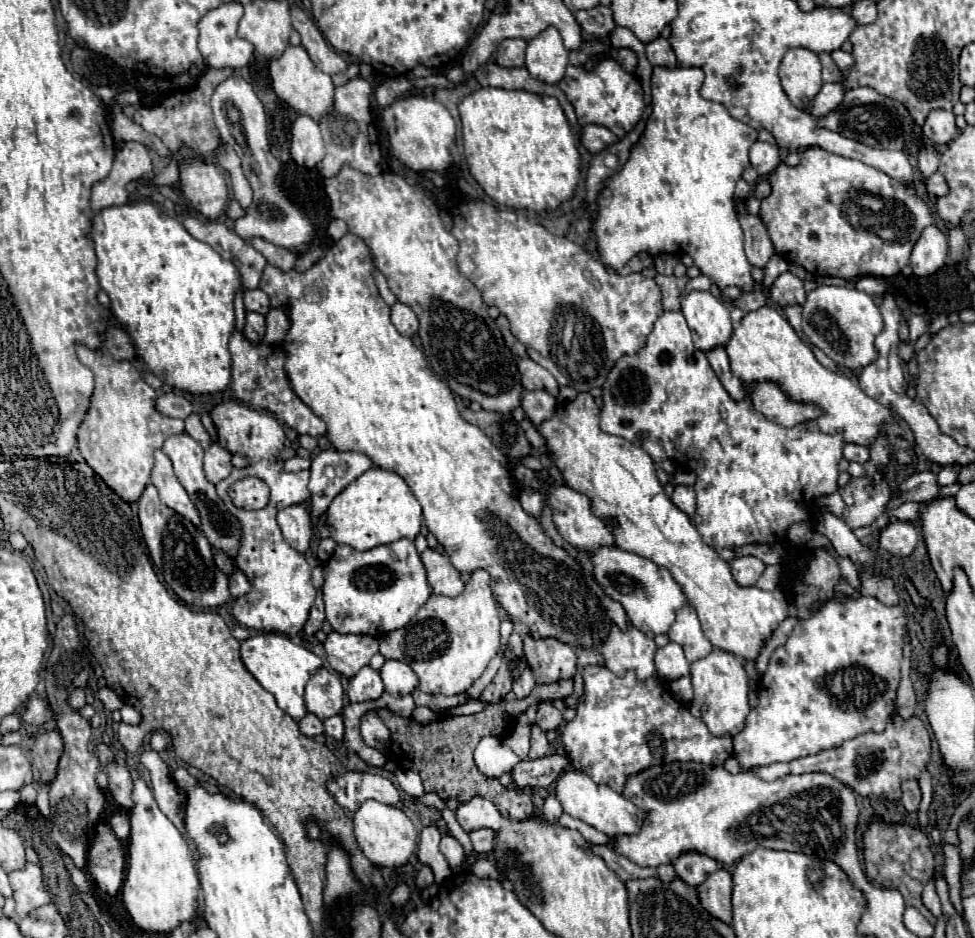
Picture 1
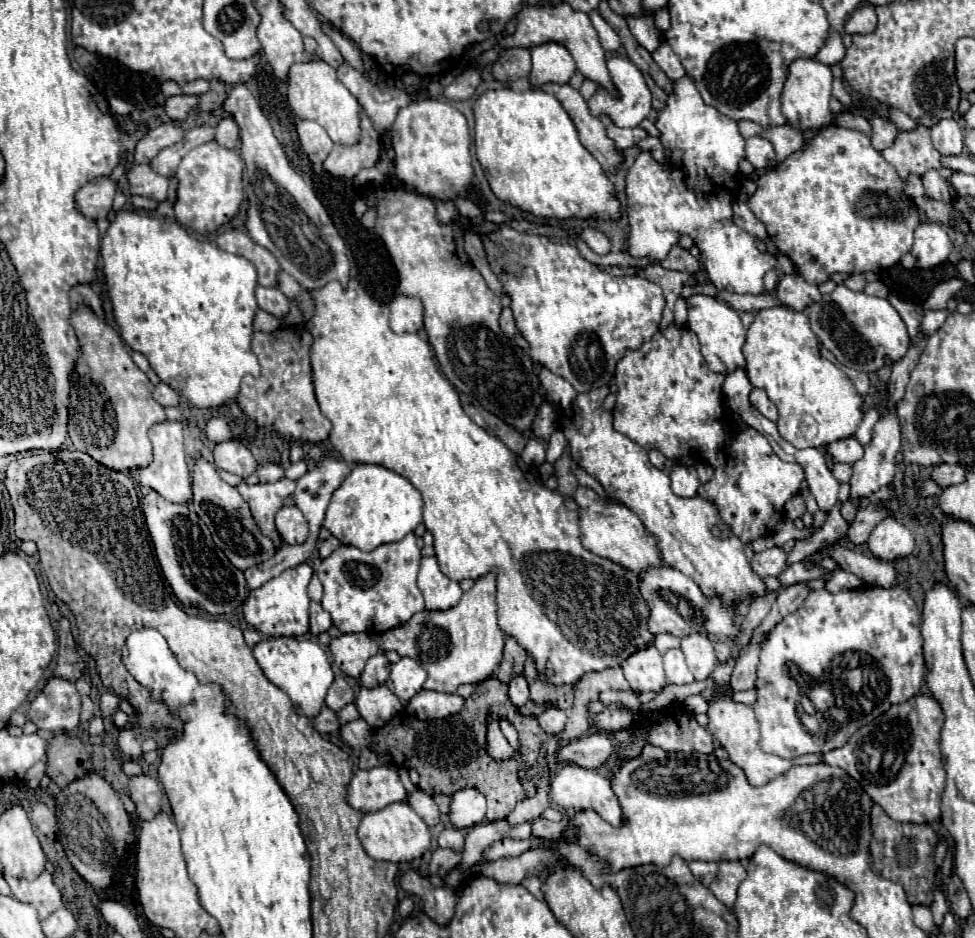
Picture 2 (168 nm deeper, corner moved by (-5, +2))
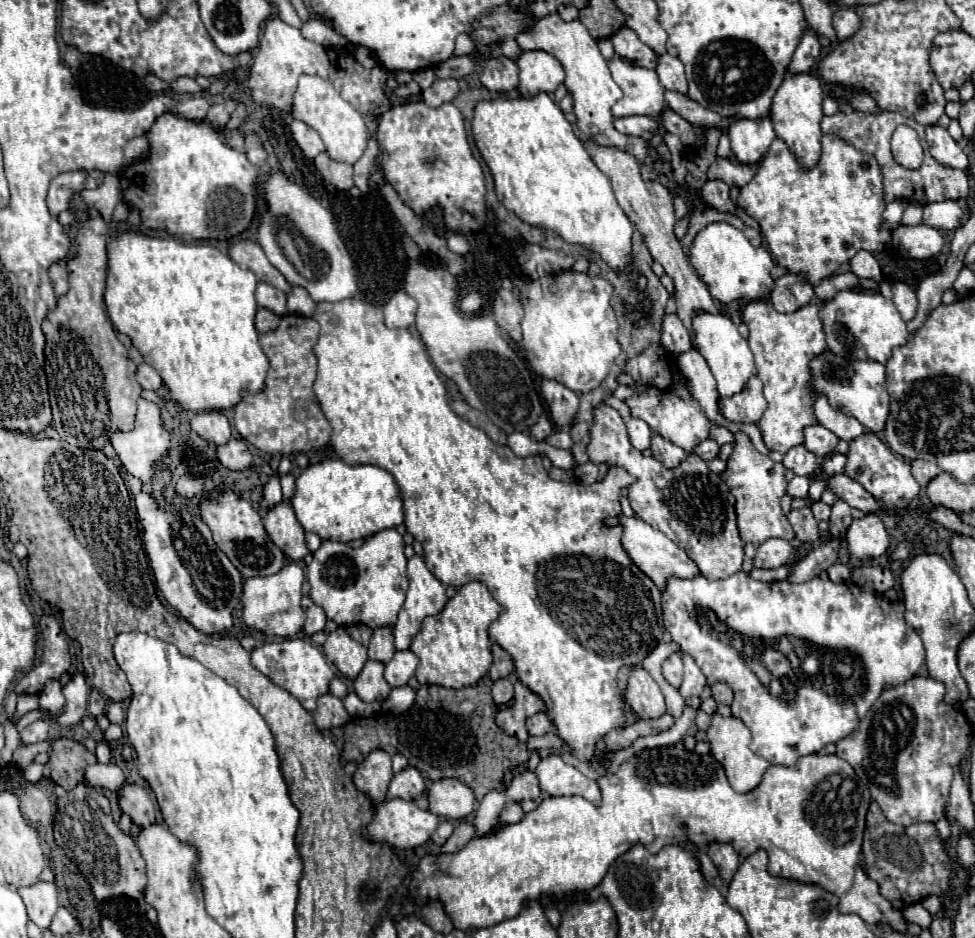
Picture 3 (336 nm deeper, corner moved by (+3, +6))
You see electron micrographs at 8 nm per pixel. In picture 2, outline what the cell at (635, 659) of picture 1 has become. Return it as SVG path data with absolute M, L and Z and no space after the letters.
M654 645L634 651L626 661L622 661L622 671L632 691L660 691L666 685L662 653Z

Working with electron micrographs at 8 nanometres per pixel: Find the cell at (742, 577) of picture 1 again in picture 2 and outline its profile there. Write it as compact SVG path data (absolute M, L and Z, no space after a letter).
M772 547L762 553L754 553L754 557L750 559L750 567L760 577L778 577L784 571L784 561L786 553L780 547Z

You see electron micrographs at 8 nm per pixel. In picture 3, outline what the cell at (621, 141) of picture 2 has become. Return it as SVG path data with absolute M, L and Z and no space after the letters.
M634 115L634 117L616 119L614 127L626 135L640 135L644 139L652 139L654 133L660 129L660 123L648 115Z

